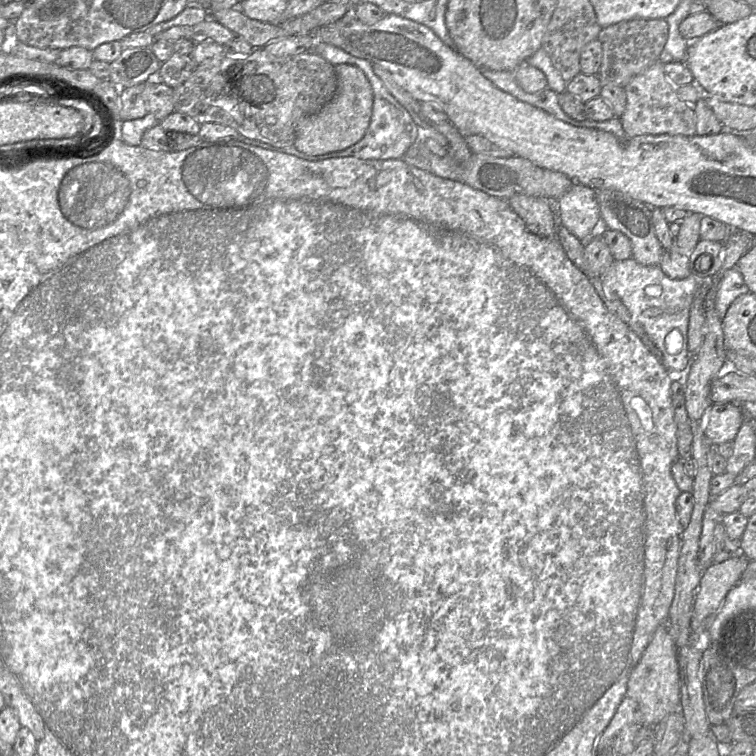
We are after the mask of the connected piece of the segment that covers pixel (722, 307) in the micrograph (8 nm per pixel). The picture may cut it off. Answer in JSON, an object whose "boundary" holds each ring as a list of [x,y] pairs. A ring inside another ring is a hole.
{"boundary":[[[737,264],[734,268],[720,272],[717,276],[717,294],[715,299],[715,309],[721,319],[724,318],[730,304],[740,295],[749,292],[747,285],[744,282],[743,276],[737,269]]]}

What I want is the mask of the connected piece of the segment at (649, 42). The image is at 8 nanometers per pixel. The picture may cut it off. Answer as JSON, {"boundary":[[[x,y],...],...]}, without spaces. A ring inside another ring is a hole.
{"boundary":[[[633,19],[601,28],[597,39],[602,45],[598,77],[602,83],[625,88],[636,76],[659,61],[669,37],[666,19]]]}

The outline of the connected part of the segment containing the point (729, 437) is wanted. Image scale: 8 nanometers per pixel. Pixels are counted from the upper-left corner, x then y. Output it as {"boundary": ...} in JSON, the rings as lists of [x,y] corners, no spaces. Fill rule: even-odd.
{"boundary":[[[738,403],[712,404],[705,435],[713,445],[733,441],[744,422]]]}

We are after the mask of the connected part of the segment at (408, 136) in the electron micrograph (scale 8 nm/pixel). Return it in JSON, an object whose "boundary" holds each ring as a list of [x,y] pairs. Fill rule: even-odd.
{"boundary":[[[319,43],[313,51],[322,56],[333,66],[339,64],[354,65],[366,75],[373,90],[373,109],[369,126],[361,140],[342,151],[335,151],[322,155],[308,155],[298,151],[293,145],[281,147],[280,150],[271,151],[290,154],[307,161],[318,161],[327,158],[347,156],[377,160],[402,158],[408,148],[419,138],[422,131],[413,121],[408,111],[390,94],[383,81],[375,74],[373,64],[368,60],[355,57],[336,46],[327,43]]]}

